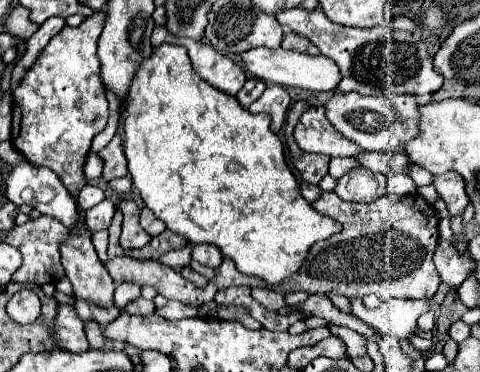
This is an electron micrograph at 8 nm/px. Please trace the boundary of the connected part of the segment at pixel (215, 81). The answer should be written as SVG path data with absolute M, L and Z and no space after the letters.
M155 26L151 42L163 44L163 42L171 42L171 44L183 44L189 50L189 58L195 66L195 72L199 72L199 76L203 80L207 80L211 86L235 96L239 92L239 88L243 88L247 74L243 70L241 64L237 64L235 60L223 56L221 52L213 50L209 44L197 42L193 38L177 38L173 36L165 26Z

